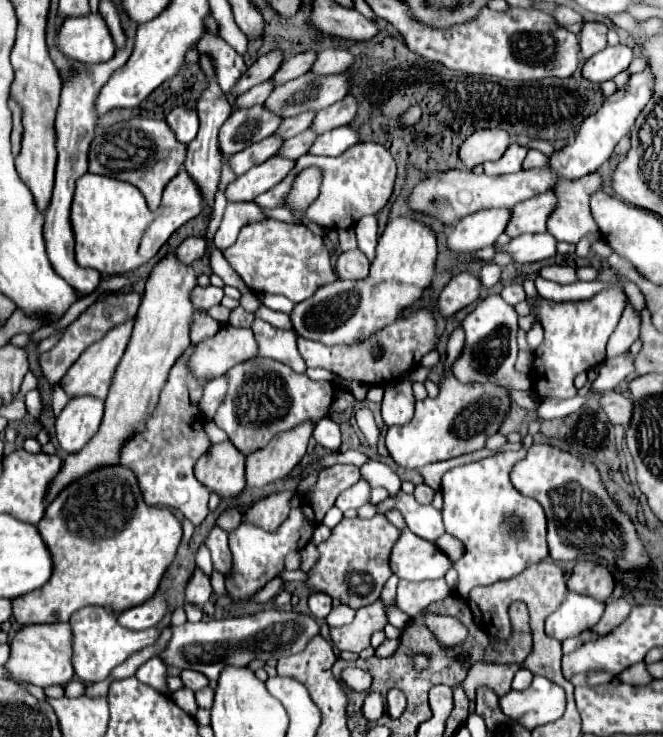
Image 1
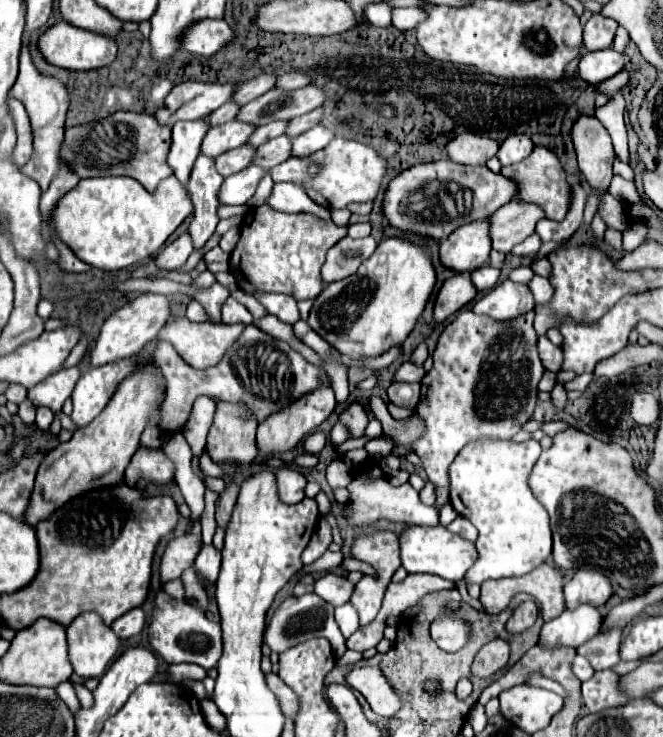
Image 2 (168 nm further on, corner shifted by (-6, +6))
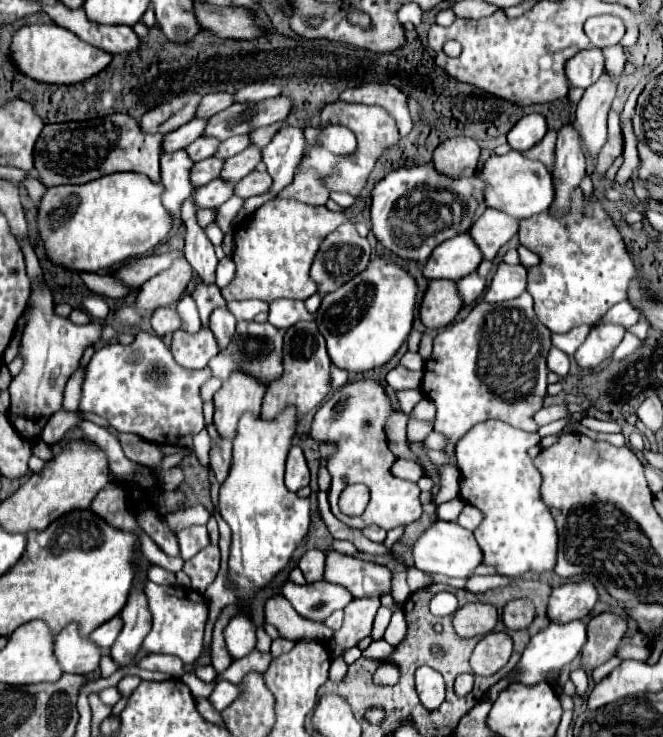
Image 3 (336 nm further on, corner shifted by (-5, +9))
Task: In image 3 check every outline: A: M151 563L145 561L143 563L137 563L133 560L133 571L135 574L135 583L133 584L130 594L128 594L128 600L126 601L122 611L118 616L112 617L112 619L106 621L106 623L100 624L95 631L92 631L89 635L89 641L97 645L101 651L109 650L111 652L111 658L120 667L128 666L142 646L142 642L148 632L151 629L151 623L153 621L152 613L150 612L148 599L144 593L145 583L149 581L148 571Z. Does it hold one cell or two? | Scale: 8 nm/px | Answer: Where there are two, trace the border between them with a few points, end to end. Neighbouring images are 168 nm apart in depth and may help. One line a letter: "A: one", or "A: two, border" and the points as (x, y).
A: two, border (118, 616), (121, 624), (120, 630), (115, 641), (110, 646), (110, 650)

